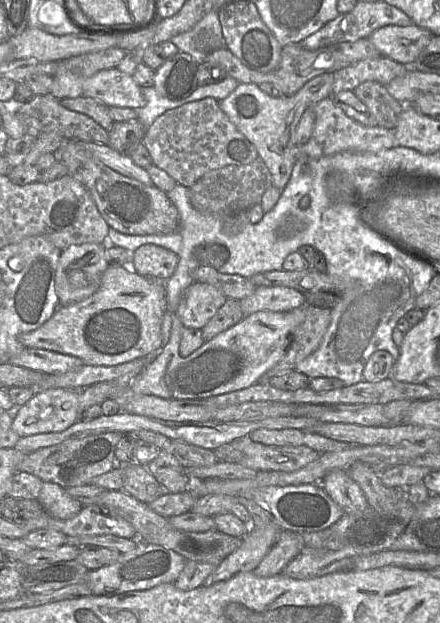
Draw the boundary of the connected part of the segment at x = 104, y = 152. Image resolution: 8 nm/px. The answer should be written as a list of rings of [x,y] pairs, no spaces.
[[[84,141],[79,142],[81,142],[81,146],[84,147],[84,149],[92,156],[114,171],[123,176],[135,179],[144,185],[154,186],[154,183],[146,169],[136,165],[130,156],[119,153],[109,145]]]

